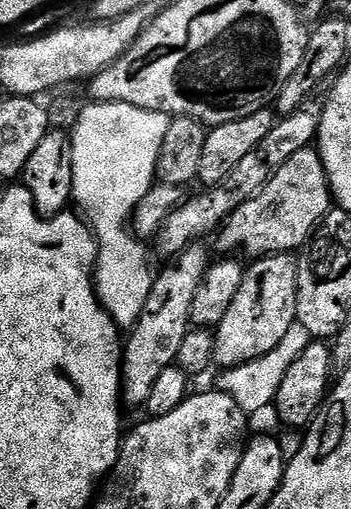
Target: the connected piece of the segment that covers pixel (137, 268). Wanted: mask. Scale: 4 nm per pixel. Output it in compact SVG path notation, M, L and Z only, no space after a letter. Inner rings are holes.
M94 101L84 107L79 123L72 130L74 199L82 206L81 214L88 220L94 235L98 238L99 259L95 268L95 286L98 288L103 307L122 329L133 329L138 326L138 320L146 314L146 306L150 303L150 294L154 288L156 270L154 271L153 265L150 264L150 251L146 248L149 246L135 234L130 222L138 202L155 186L158 158L166 134L170 132L171 122L171 116L140 109L136 105Z

